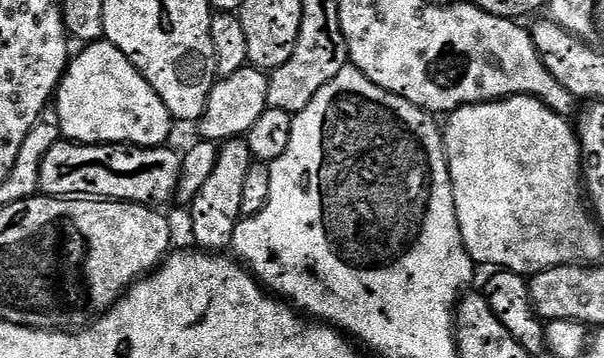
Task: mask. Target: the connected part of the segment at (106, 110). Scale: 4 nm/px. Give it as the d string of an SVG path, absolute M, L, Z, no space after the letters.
M110 41L87 43L80 55L69 61L60 87L54 95L54 107L58 114L63 137L69 142L82 142L86 146L127 144L129 146L163 146L172 134L174 119L162 100L150 88L150 84L138 72L138 68Z

